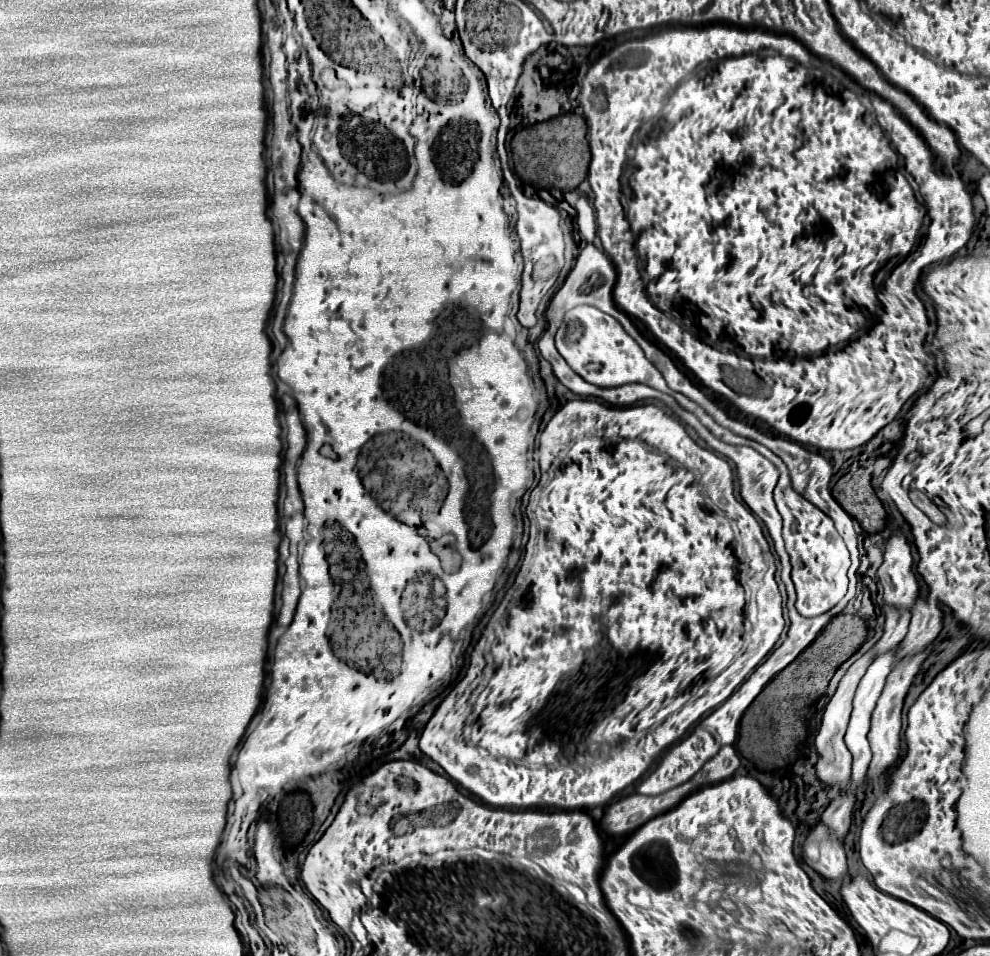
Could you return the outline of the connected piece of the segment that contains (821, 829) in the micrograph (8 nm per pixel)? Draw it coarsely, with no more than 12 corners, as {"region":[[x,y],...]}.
{"region":[[822,821],[802,857],[826,879],[846,875],[844,841]]}

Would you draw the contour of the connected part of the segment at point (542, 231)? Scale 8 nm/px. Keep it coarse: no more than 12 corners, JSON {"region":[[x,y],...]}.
{"region":[[504,167],[516,199],[524,273],[518,321],[536,325],[536,307],[556,283],[565,241],[561,214],[530,199]]}

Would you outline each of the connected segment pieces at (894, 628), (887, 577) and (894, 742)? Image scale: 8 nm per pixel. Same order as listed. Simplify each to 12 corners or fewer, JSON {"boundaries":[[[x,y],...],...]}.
{"boundaries":[[[884,607],[884,633],[876,655],[906,637],[910,611]],[[896,529],[878,579],[884,601],[910,609],[918,597],[910,543]],[[932,645],[896,663],[872,713],[868,785],[900,753],[902,707]]]}

